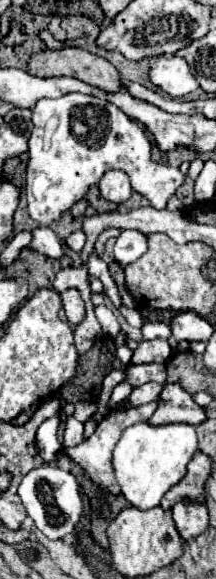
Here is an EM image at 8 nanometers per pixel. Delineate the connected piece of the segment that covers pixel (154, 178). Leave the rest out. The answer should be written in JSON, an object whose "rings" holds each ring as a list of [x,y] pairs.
{"rings":[[[65,94],[61,98],[43,98],[33,108],[33,130],[29,136],[29,162],[27,162],[27,178],[25,178],[25,196],[29,204],[29,216],[49,226],[75,204],[79,202],[91,184],[97,184],[107,170],[123,170],[129,180],[131,188],[139,192],[143,198],[149,200],[153,208],[165,208],[169,198],[177,192],[177,188],[185,182],[185,174],[179,168],[167,164],[155,164],[151,160],[151,144],[145,132],[133,122],[125,112],[121,112],[115,104],[99,100],[95,96],[85,94]]]}

